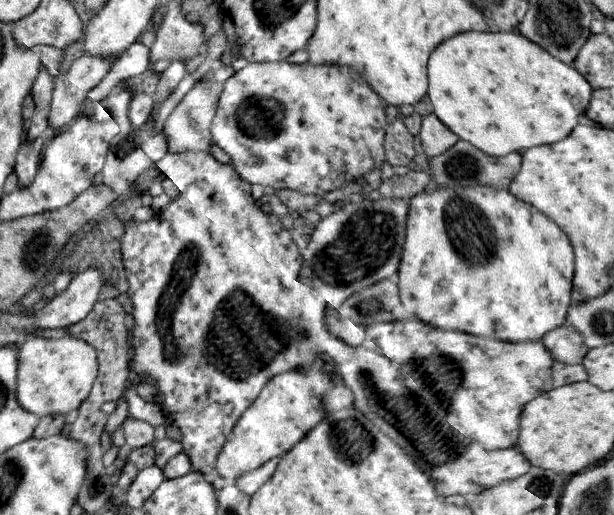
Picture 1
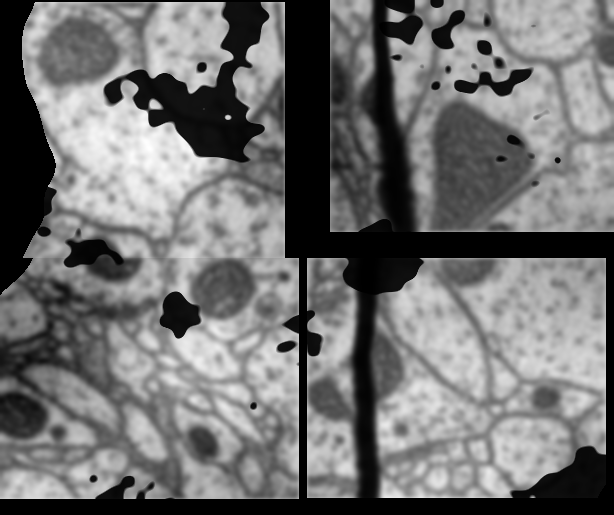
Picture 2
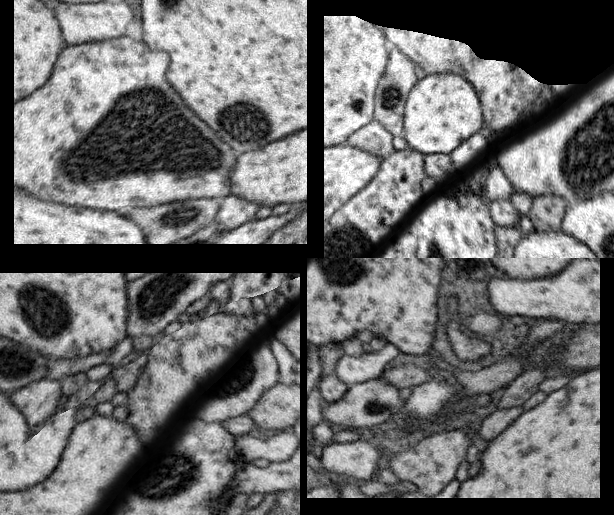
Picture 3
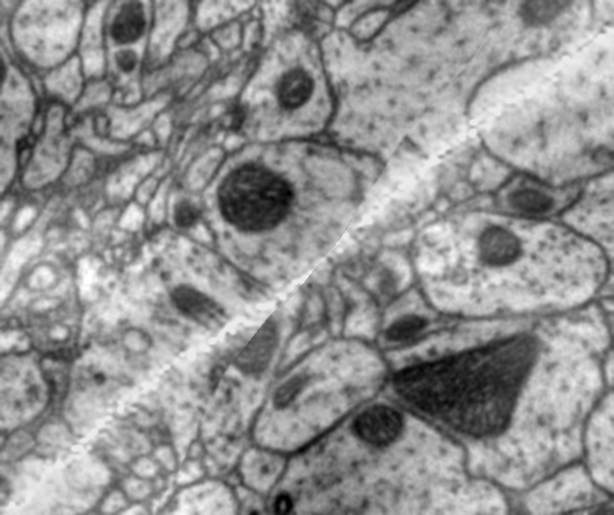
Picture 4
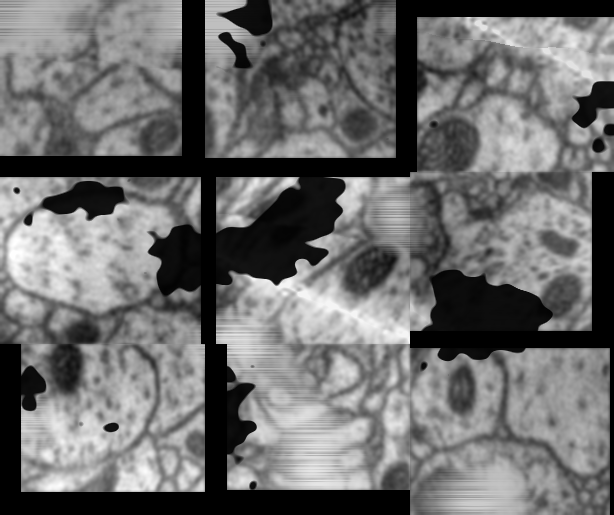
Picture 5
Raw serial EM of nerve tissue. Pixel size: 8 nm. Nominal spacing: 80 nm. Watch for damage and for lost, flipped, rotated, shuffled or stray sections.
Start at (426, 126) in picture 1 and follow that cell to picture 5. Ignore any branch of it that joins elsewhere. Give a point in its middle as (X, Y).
(23, 309)

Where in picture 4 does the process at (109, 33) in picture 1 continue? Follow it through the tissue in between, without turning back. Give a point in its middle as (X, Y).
(170, 8)

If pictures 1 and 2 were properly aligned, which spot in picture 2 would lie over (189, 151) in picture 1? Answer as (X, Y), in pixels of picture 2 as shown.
(250, 362)

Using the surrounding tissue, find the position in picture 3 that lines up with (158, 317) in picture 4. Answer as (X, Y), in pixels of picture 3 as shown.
(363, 262)

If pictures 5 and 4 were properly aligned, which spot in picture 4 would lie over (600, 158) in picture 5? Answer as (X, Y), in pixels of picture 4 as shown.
(193, 460)

